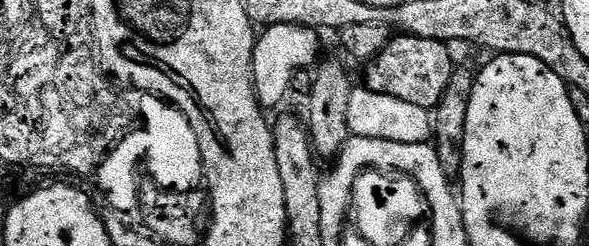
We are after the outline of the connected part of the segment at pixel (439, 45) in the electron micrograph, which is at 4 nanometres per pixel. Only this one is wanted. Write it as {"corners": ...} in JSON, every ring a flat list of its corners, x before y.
{"corners":[[403,34,393,35,387,46,367,68,366,87,371,92,402,98,402,102,410,102,413,106,422,106,429,110,435,109,442,94,446,94,446,86,450,86,450,78,454,71,445,41]]}

